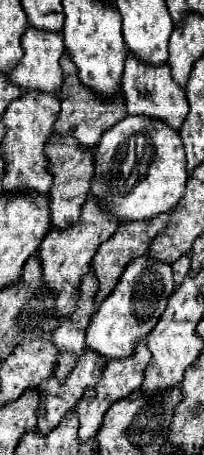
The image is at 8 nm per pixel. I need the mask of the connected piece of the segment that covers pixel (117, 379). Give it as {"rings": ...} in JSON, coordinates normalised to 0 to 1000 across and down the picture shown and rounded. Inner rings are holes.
{"rings":[[[686,741],[686,749],[667,754],[667,767],[657,776],[627,785],[627,789],[549,789],[520,798],[500,824],[490,824],[490,837],[471,851],[451,855],[422,855],[373,903],[382,903],[382,916],[392,916],[392,943],[382,943],[382,960],[392,965],[441,965],[480,952],[490,934],[500,934],[500,916],[510,908],[529,903],[529,895],[578,881],[578,877],[608,877],[627,873],[637,864],[676,859],[696,837],[706,837],[706,811],[735,793],[735,776],[725,776],[725,763],[716,763],[716,741]]]}

